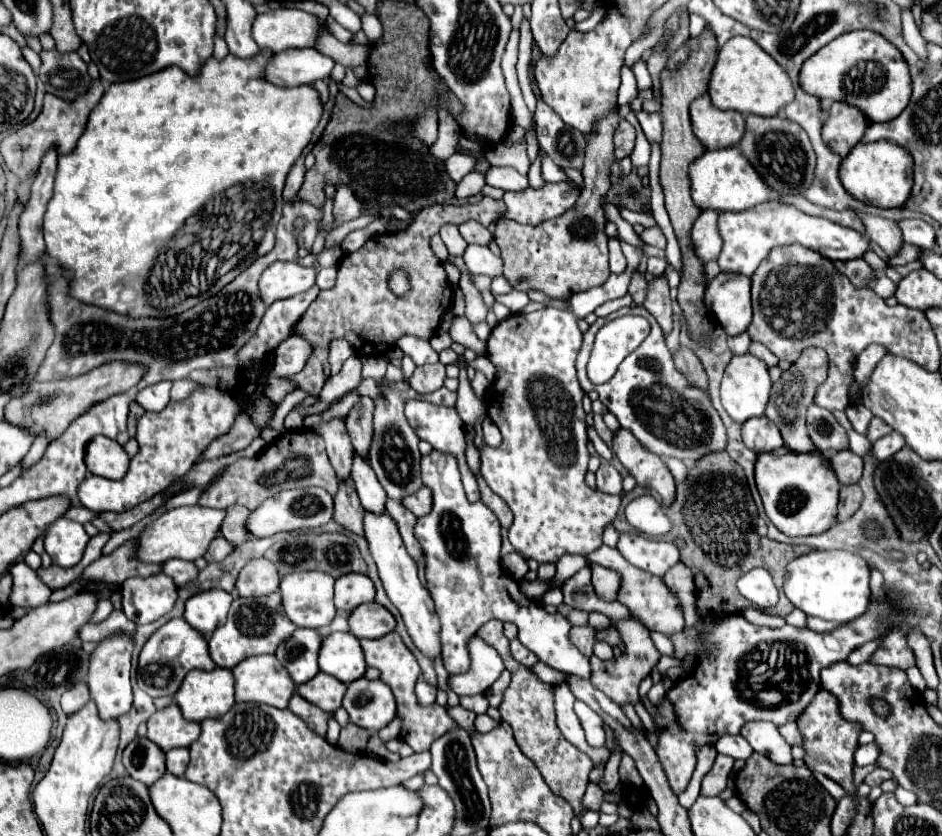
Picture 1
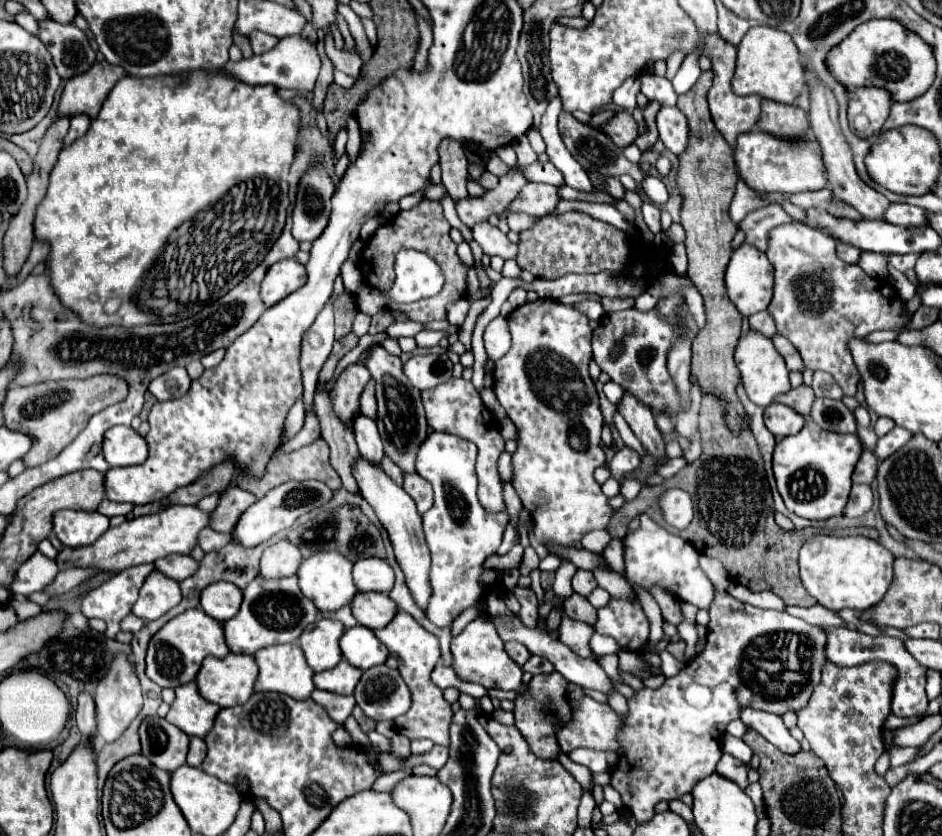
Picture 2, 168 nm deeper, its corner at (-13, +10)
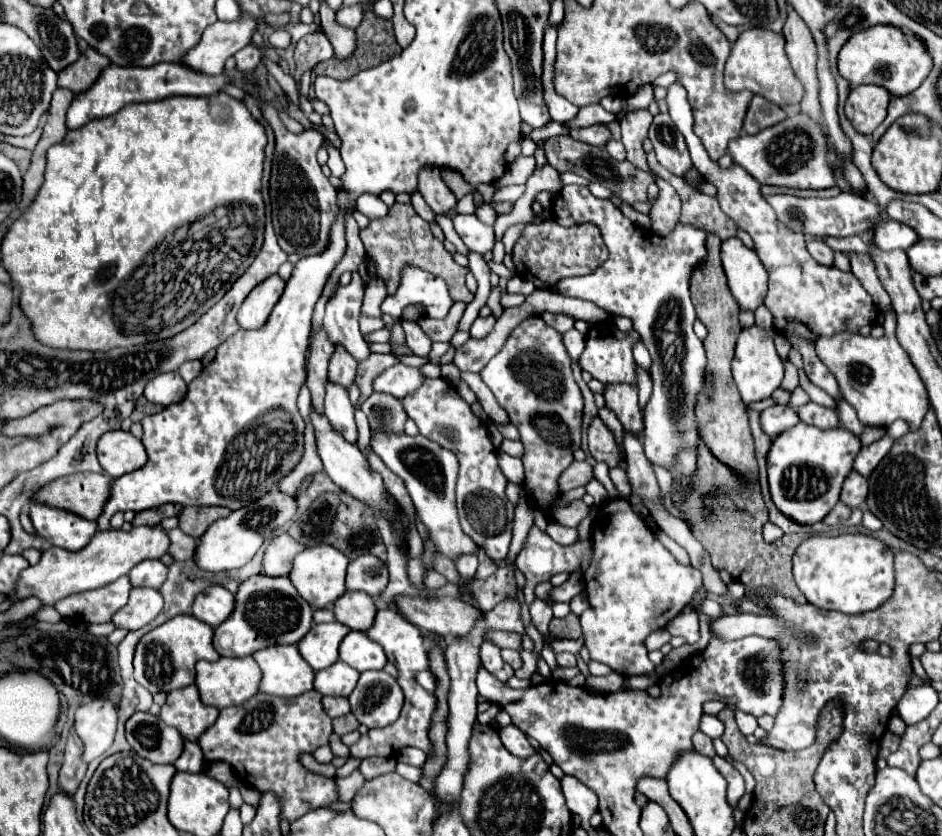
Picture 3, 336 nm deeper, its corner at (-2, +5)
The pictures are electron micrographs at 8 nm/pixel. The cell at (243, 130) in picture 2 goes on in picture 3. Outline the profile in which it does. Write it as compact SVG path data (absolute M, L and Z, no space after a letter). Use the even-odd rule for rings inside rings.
M219 92L219 94L217 94L217 96L171 96L171 98L163 98L163 100L155 100L155 102L143 102L143 104L137 104L137 102L133 102L133 104L127 104L127 106L125 106L125 108L121 108L121 110L119 110L119 112L117 112L117 114L111 114L111 116L105 116L105 118L99 118L99 120L91 120L91 122L89 122L89 124L85 124L85 126L83 126L83 128L79 128L79 130L75 130L75 132L69 132L69 134L67 134L67 136L65 136L65 140L63 140L63 142L59 142L59 144L55 144L55 146L51 146L51 148L49 148L49 152L47 152L47 170L45 170L45 182L43 182L43 186L41 186L41 190L39 190L39 196L37 196L37 198L35 198L35 200L33 200L33 204L31 204L31 208L27 208L27 212L23 212L23 216L19 216L19 218L17 218L17 220L15 220L15 222L13 222L13 224L11 224L11 228L9 228L9 230L7 230L7 234L5 234L5 238L3 238L3 244L1 244L1 262L3 262L3 266L5 266L5 268L7 268L7 272L9 272L9 274L11 274L11 284L13 284L13 286L19 286L19 304L21 304L21 308L23 308L23 312L25 312L25 316L27 316L27 318L29 318L29 320L33 320L33 322L31 322L31 324L33 324L33 332L35 332L35 338L37 338L37 340L41 340L41 342L43 342L43 344L47 344L47 346L53 346L53 348L69 348L69 350L91 350L91 352L97 352L97 350L107 350L107 348L113 348L113 346L131 346L131 344L143 344L143 342L151 342L151 340L165 340L165 338L171 338L171 336L175 336L175 334L179 334L179 332L181 332L181 330L185 330L185 328L189 328L189 326L191 326L191 324L195 324L195 322L197 322L197 320L199 320L199 318L201 318L201 316L203 316L203 314L205 314L205 312L207 312L207 310L209 310L209 308L211 308L211 306L213 306L213 304L217 304L217 302L219 302L219 300L221 300L221 298L223 298L223 294L225 294L225 292L227 292L227 290L229 290L229 288L231 288L231 286L233 286L233 284L235 284L235 280L237 280L237 278L239 278L239 276L241 276L241 274L243 274L243 272L245 272L245 270L247 270L247 268L249 268L249 266L251 266L251 264L253 264L253 260L255 260L255 256L257 256L257 254L259 254L259 250L261 250L261 246L263 246L263 232L265 232L265 202L263 202L263 194L261 194L261 178L263 178L263 162L265 162L265 146L267 146L267 134L265 134L265 128L263 128L263 124L261 124L261 122L257 122L257 120L255 120L255 118L253 118L253 116L251 116L251 112L249 112L249 110L247 110L247 106L245 106L245 104L243 104L243 102L241 102L241 100L237 100L237 98L233 98L233 96L229 96L229 94L225 94L225 92ZM217 206L219 206L219 208L225 208L225 210L227 210L227 212L225 212L225 216L215 216L215 212L213 212L213 210L215 210L215 208L217 208ZM227 230L239 230L239 232L241 232L241 234L243 234L243 236L241 236L241 238L237 238L237 240L227 240Z

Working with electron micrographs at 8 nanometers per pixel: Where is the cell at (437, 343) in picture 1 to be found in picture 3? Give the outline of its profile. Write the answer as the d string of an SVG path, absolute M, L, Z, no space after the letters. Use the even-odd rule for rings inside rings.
M403 320L401 325L406 335L406 343L413 353L420 357L427 357L432 347L432 340L414 322Z

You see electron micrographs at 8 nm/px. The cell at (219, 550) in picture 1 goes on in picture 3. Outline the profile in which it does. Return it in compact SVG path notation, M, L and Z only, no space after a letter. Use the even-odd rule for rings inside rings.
M179 528L169 530L169 536L171 536L171 552L169 554L175 560L191 560L195 556L195 550L197 550L197 540L195 538L187 536Z

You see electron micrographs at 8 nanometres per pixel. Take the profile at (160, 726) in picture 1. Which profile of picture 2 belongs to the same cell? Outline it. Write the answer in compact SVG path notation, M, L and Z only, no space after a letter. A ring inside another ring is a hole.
M192 681L188 685L176 687L176 699L174 699L166 719L170 723L174 723L176 727L180 727L182 731L186 731L188 735L206 737L206 733L214 725L218 711L220 711L220 707L206 701L200 695L198 685Z

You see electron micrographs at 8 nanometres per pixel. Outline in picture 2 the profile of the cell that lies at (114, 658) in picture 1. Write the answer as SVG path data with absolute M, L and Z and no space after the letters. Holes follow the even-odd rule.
M118 653L112 661L110 671L106 677L98 683L94 691L94 703L96 703L96 723L98 723L98 737L104 743L116 741L132 723L132 719L140 713L142 709L142 689L140 681L134 675L134 665L128 661L124 653Z

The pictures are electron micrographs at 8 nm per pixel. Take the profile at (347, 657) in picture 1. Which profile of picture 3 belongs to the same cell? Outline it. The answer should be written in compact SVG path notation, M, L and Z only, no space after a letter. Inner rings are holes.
M353 630L343 638L339 646L339 658L357 672L381 670L387 662L385 652L383 648L379 648L379 644L369 640L367 634Z

